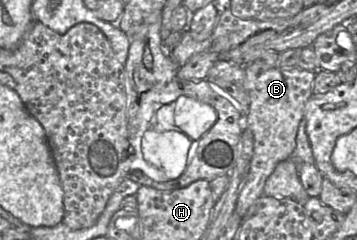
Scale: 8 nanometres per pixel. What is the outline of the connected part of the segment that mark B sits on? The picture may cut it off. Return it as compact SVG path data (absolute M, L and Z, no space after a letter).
M251 63L245 68L245 88L249 95L246 127L252 131L254 149L250 169L242 186L235 212L244 217L250 206L263 195L264 185L276 165L293 156L299 123L304 117L306 102L313 95L315 71L294 67L272 67L262 69L262 64Z

